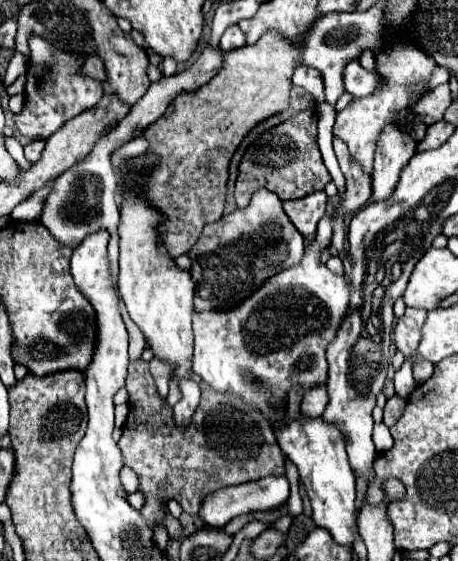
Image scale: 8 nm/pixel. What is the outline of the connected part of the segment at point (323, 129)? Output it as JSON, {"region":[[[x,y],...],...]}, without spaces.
{"region":[[[321,102],[317,104],[317,114],[319,114],[319,150],[323,154],[323,162],[329,170],[329,174],[333,176],[333,182],[339,190],[339,198],[343,198],[345,194],[345,176],[339,168],[339,162],[335,158],[335,152],[333,152],[333,146],[331,146],[331,140],[333,140],[333,124],[335,124],[335,116],[337,116],[337,110],[333,104],[327,104],[327,102]]]}

